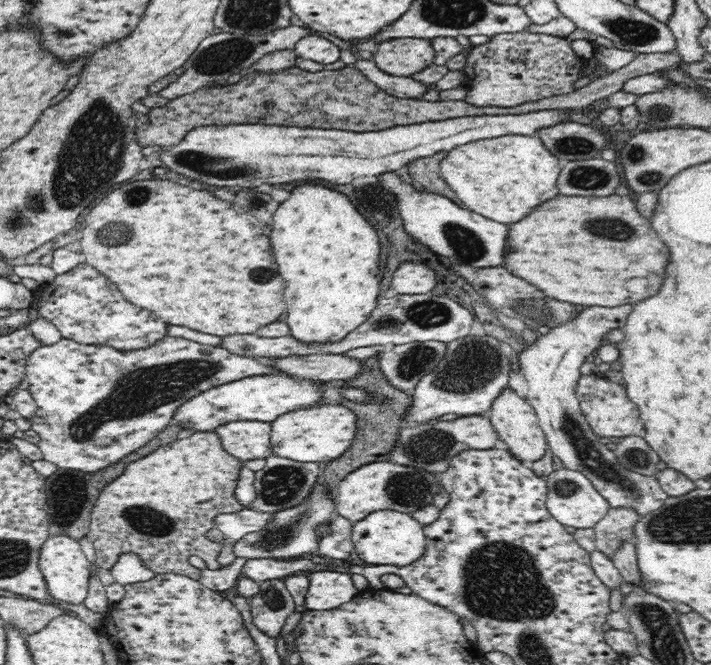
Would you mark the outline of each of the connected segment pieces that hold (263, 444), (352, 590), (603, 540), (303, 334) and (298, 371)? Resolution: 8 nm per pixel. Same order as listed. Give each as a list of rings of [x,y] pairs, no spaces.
[[[243,420],[215,428],[224,450],[234,458],[247,460],[265,459],[274,454],[271,445],[271,423]]]
[[[322,570],[309,572],[308,594],[305,608],[310,610],[328,610],[346,604],[360,592],[355,588],[351,574]]]
[[[611,508],[594,526],[595,550],[602,552],[609,560],[626,542],[634,542],[634,527],[639,521],[638,513],[632,509]]]
[[[312,183],[296,186],[290,198],[278,205],[273,216],[270,240],[278,272],[288,284],[284,298],[288,306],[286,324],[290,335],[306,345],[339,343],[370,318],[378,302],[380,240],[376,230],[364,220],[364,216],[358,214],[344,194]]]
[[[343,354],[294,355],[270,363],[290,377],[318,382],[349,381],[365,371],[362,360]]]

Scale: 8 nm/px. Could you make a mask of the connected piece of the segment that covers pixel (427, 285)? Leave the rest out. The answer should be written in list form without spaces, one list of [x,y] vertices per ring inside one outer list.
[[[406,260],[397,265],[390,287],[401,295],[425,295],[436,288],[436,275],[429,266]]]

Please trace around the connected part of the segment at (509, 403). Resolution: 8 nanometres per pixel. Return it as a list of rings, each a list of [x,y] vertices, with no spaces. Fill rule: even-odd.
[[[508,387],[492,403],[491,410],[487,415],[499,436],[500,446],[506,448],[506,451],[514,459],[520,461],[520,463],[534,463],[544,456],[547,449],[546,435],[540,428],[534,409],[526,399],[518,397],[518,394]]]

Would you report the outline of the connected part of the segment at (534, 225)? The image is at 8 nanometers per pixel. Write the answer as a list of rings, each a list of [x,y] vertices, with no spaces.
[[[615,193],[584,198],[556,196],[556,200],[548,200],[548,204],[536,208],[532,216],[508,226],[508,252],[506,264],[503,266],[508,266],[507,269],[512,270],[516,276],[538,286],[550,298],[580,306],[614,308],[622,304],[636,304],[650,296],[656,296],[666,278],[666,264],[670,262],[670,252],[668,246],[656,236],[650,222],[642,218],[636,208],[634,199]]]

